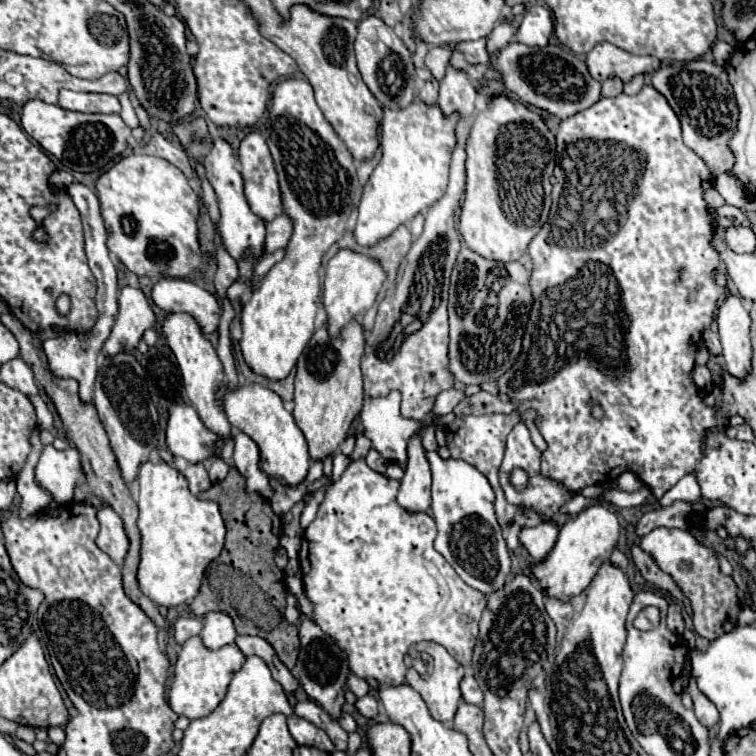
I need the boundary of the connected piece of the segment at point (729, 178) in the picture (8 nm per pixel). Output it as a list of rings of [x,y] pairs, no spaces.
[[[720,174],[720,176],[716,176],[714,178],[714,186],[722,194],[722,198],[728,204],[736,206],[736,208],[742,208],[748,202],[748,196],[746,196],[742,184],[732,174]]]

